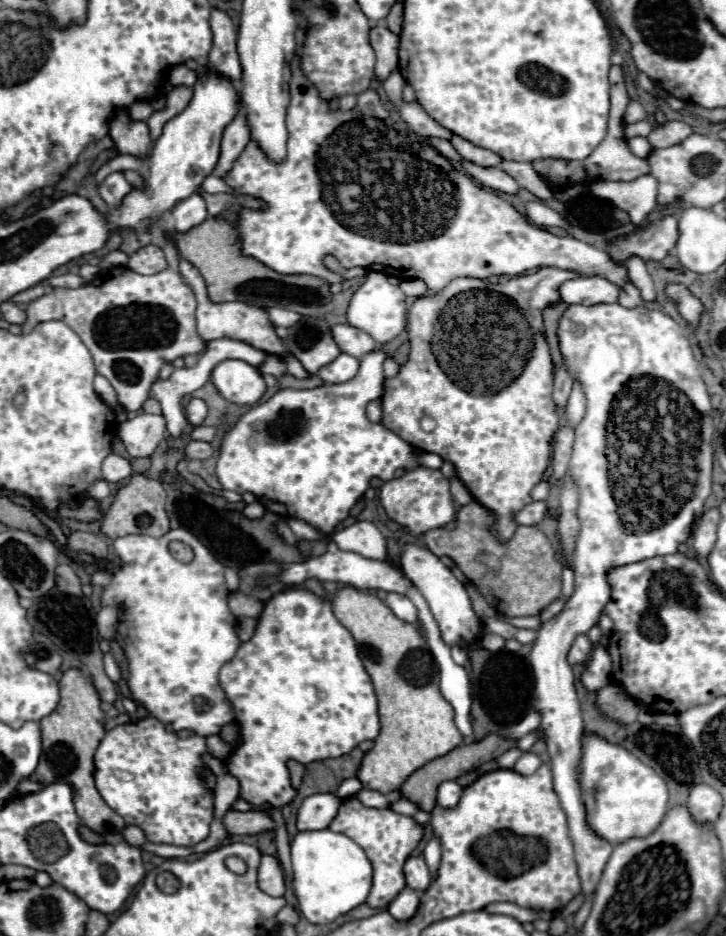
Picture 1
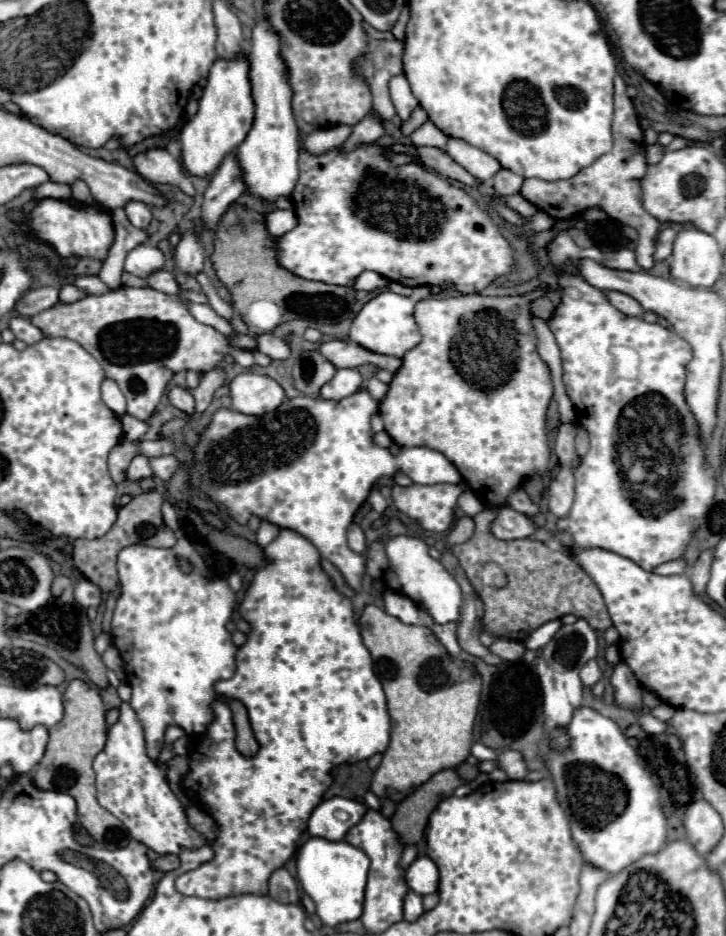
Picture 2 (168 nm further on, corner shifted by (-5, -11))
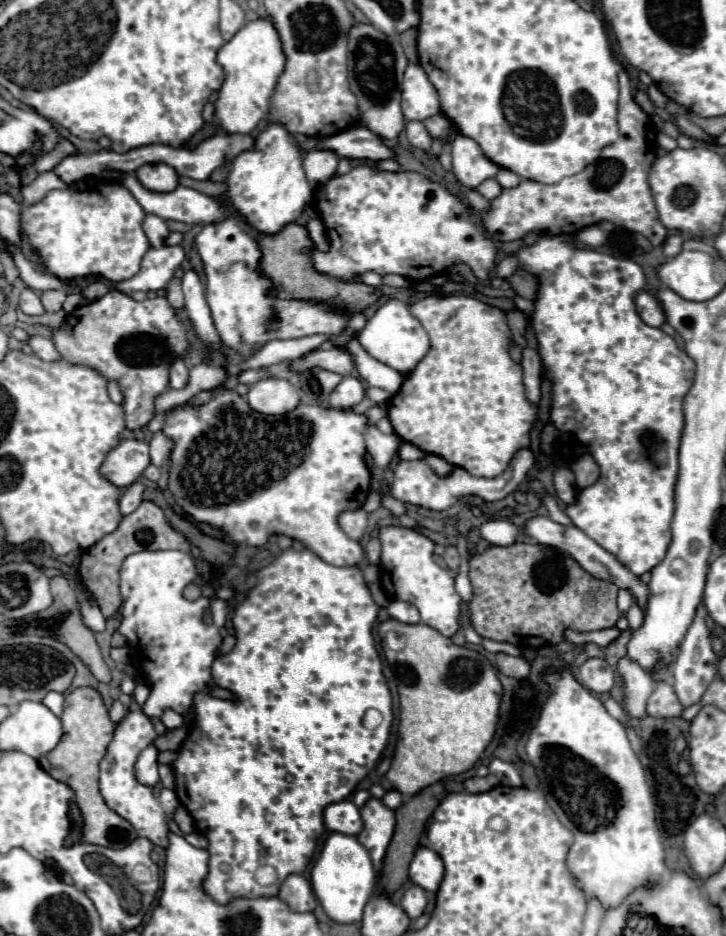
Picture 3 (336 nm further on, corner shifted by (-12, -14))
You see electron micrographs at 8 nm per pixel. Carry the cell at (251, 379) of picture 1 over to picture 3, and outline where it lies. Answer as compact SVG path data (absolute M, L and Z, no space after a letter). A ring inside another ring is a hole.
M268 377L254 383L246 395L250 407L264 415L282 415L294 411L300 403L298 389L286 379Z

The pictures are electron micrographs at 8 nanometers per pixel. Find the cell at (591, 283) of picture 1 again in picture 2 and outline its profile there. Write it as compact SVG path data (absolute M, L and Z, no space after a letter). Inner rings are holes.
M605 292L605 296L607 296L607 300L609 300L619 312L623 312L623 314L627 314L627 316L635 316L635 318L641 318L641 316L643 316L641 304L639 304L637 300L633 300L631 296L621 294L621 292Z

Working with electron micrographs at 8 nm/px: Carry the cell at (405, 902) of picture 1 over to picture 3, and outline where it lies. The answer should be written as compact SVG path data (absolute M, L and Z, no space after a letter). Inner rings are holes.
M410 885L400 899L400 907L406 911L406 915L410 919L420 917L424 913L424 907L426 907L426 891L418 885Z

